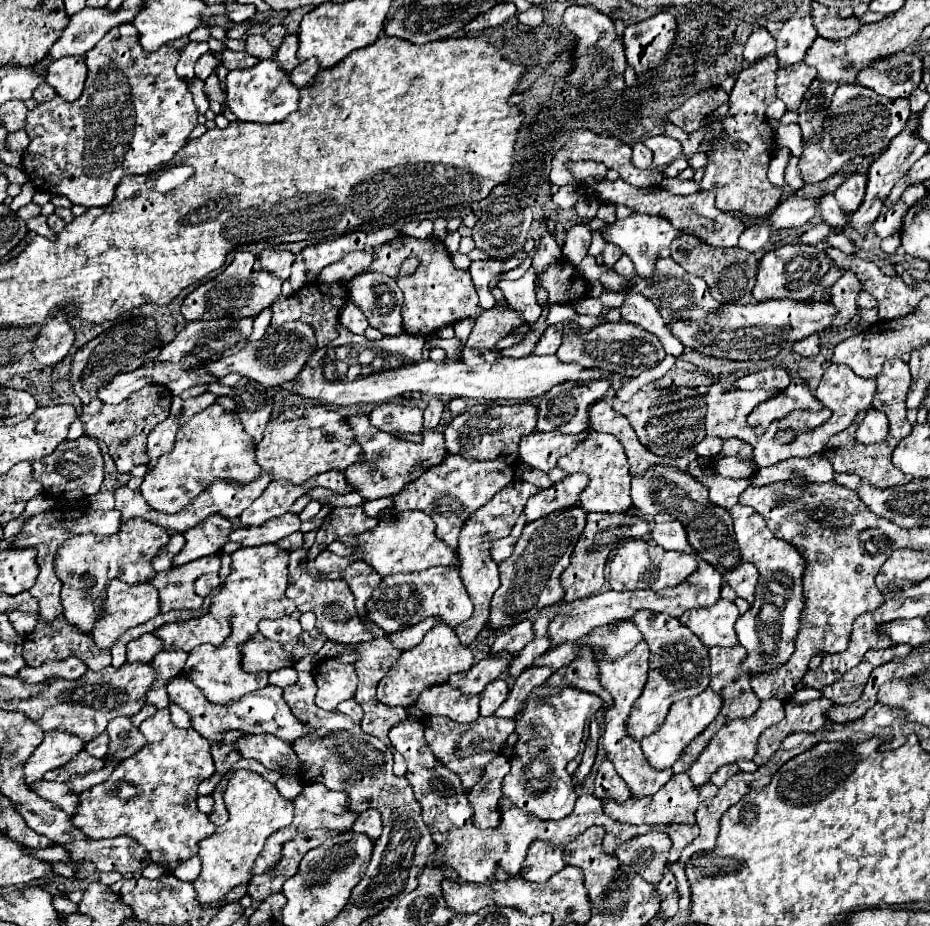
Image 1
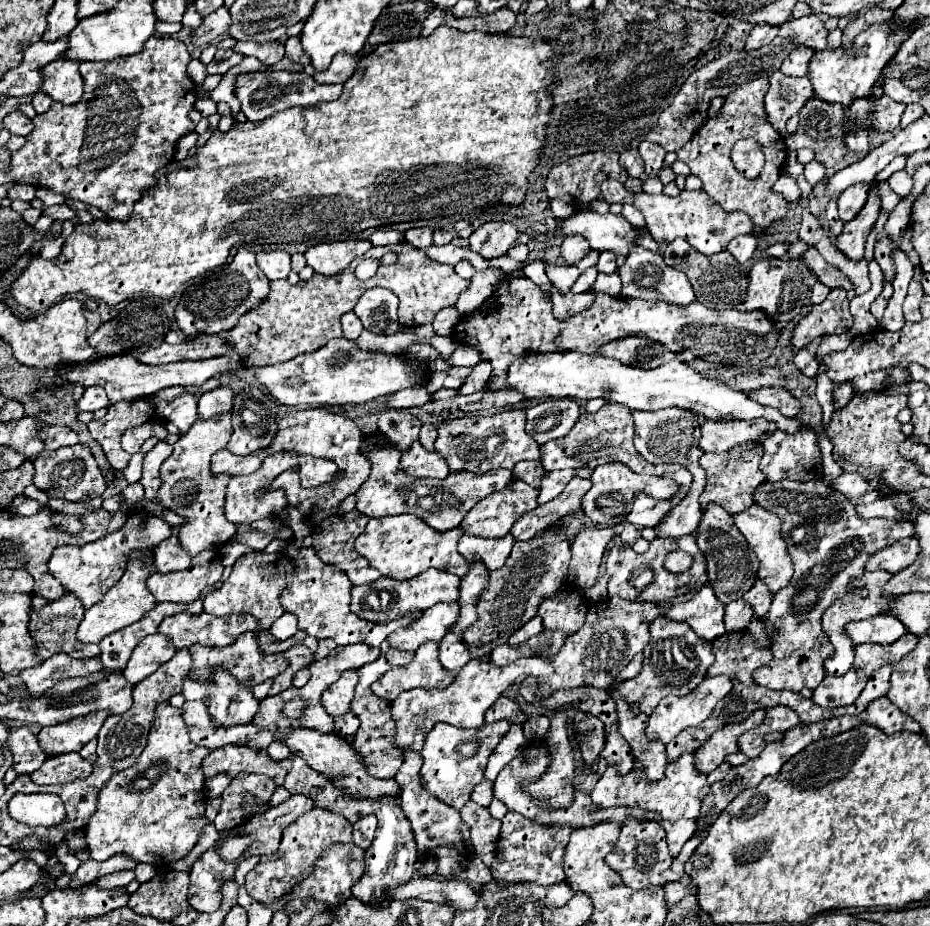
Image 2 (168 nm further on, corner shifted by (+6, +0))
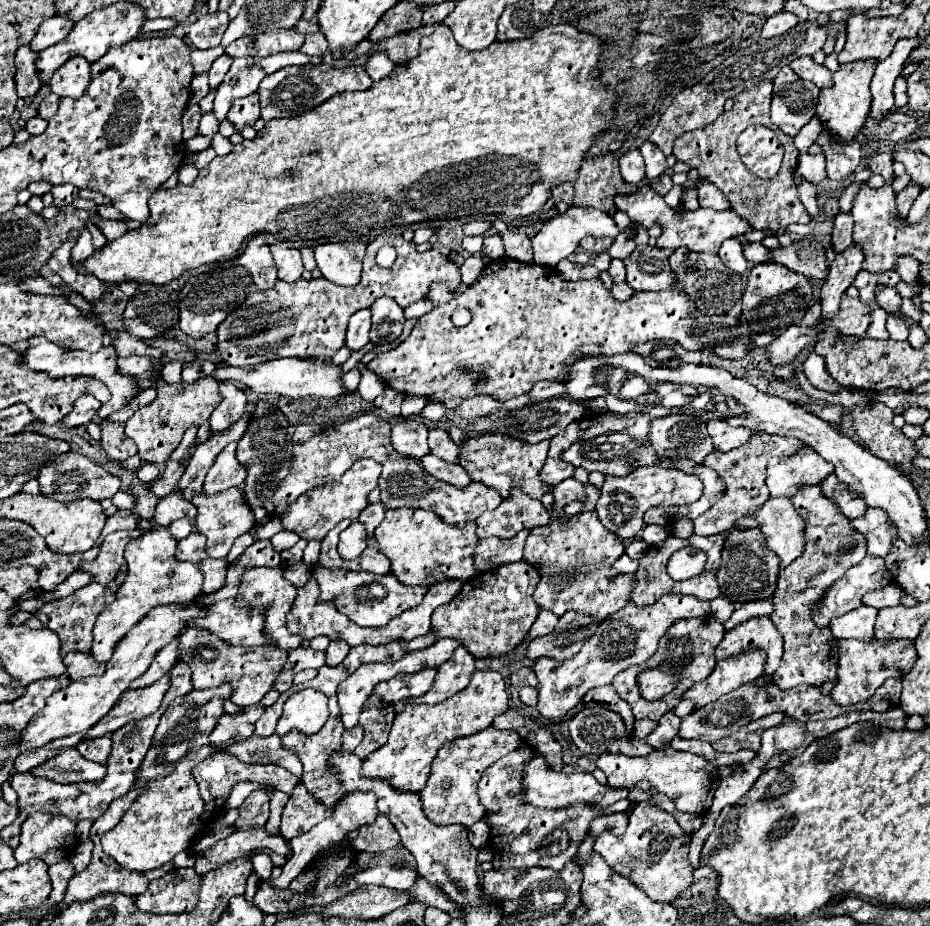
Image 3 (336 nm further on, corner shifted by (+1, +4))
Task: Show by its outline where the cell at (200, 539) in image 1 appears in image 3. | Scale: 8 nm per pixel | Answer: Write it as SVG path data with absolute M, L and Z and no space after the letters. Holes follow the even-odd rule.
M237 486L229 488L229 490L223 490L223 492L217 492L213 496L207 496L205 492L199 492L199 494L195 494L191 498L191 504L195 504L195 508L197 508L195 526L197 526L197 532L207 538L207 550L205 552L211 558L225 558L227 552L231 550L235 538L249 532L253 528L253 524L255 524L253 512L245 504L243 492Z

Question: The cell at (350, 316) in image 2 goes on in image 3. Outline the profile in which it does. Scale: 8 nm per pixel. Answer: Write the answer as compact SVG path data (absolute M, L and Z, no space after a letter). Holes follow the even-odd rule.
M369 308L355 312L355 316L349 318L345 344L347 344L353 352L355 352L355 350L361 350L361 348L369 342L369 328L371 328L371 312L369 312Z

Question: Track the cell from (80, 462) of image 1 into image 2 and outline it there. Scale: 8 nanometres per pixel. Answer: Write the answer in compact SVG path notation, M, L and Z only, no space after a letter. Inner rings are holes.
M82 444L60 448L52 454L42 454L34 460L34 486L38 490L44 490L50 498L62 498L62 500L72 500L72 502L88 502L96 496L102 496L106 490L106 480L90 454L90 450Z

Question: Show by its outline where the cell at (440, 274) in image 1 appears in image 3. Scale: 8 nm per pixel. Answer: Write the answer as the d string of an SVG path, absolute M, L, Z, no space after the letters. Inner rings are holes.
M381 234L373 242L367 244L367 254L363 258L363 270L361 280L357 286L345 288L329 282L327 278L299 278L297 282L281 282L269 290L255 292L247 296L247 300L233 310L227 320L217 328L217 350L229 366L243 368L265 360L275 358L287 358L287 356L323 356L333 358L335 352L345 344L345 330L347 320L353 312L361 308L369 308L373 300L379 296L391 296L397 300L401 308L407 308L409 304L423 300L433 284L447 284L453 292L457 286L461 286L461 270L455 262L447 260L439 250L429 252L417 252L415 242L403 240L401 234ZM389 244L397 250L397 260L391 268L381 268L375 262L377 250Z

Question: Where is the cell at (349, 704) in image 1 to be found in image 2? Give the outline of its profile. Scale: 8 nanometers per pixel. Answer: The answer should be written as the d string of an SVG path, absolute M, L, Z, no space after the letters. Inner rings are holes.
M352 712L334 718L334 722L336 722L336 730L334 730L334 734L340 736L340 738L344 738L344 740L346 740L346 738L352 738L352 736L356 734L358 726L360 726L358 718L356 718Z

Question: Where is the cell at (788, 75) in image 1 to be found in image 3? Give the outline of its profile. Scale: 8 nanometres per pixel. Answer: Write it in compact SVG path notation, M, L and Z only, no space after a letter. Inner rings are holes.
M785 66L773 80L771 122L787 136L795 136L815 114L817 96L819 88L813 82L799 78L789 66Z

